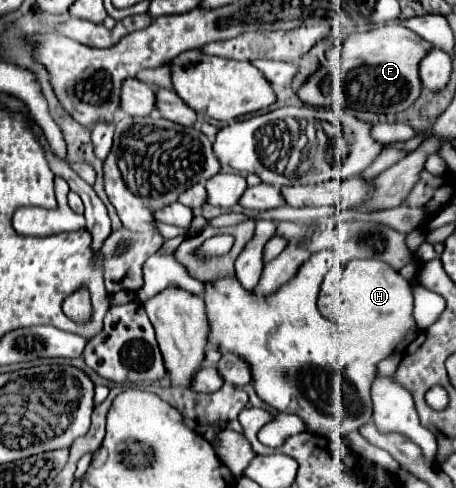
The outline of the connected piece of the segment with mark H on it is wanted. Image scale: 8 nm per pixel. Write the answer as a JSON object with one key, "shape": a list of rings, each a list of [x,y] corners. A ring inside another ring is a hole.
{"shape":[[[353,260],[345,266],[335,287],[337,318],[335,321],[325,320],[317,310],[319,292],[313,290],[313,284],[307,276],[307,264],[311,262],[301,264],[299,272],[295,272],[295,280],[291,280],[291,284],[283,284],[283,288],[279,288],[275,296],[267,296],[267,300],[259,300],[259,296],[255,296],[255,290],[245,290],[237,276],[205,282],[203,300],[207,306],[207,320],[211,320],[211,332],[207,338],[209,344],[215,346],[219,352],[239,352],[239,356],[243,356],[243,360],[251,364],[253,388],[263,402],[277,408],[279,412],[297,414],[305,420],[307,428],[313,434],[325,434],[329,430],[339,430],[341,434],[347,434],[371,422],[369,388],[375,378],[375,366],[379,360],[393,354],[397,342],[415,326],[411,314],[413,294],[409,282],[403,276],[399,276],[399,272],[395,272],[389,264],[383,264],[383,260]],[[333,372],[339,372],[343,376],[341,418],[335,418],[331,414],[331,388],[327,384],[331,384]]]}

